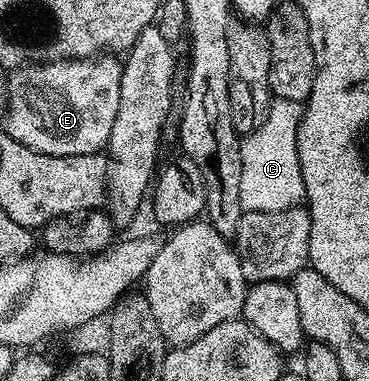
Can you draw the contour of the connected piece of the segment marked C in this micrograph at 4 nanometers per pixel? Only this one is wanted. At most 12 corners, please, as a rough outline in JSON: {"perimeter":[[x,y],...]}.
{"perimeter":[[275,99],[241,137],[243,212],[283,212],[306,195],[303,105]]}

